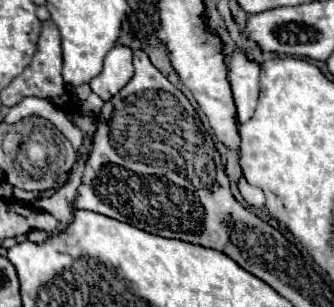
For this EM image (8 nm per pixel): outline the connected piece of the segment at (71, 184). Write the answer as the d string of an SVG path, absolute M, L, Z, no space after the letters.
M86 156L72 168L70 172L70 180L58 188L50 198L38 198L34 202L30 202L36 210L40 212L46 212L50 216L54 216L60 224L60 228L66 228L70 218L72 218L72 202L74 202L74 194L76 194L76 188L80 186L80 178L82 178L82 170L84 170L84 162L86 162Z

